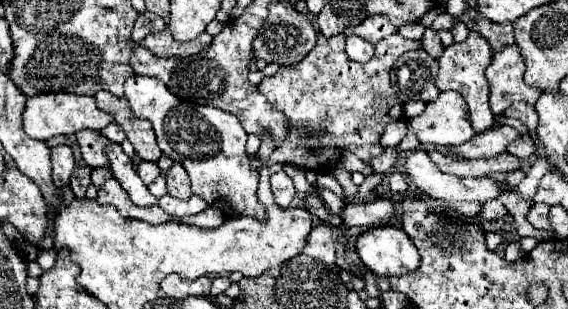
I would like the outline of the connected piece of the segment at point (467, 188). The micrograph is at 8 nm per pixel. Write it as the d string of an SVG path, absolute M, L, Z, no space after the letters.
M414 150L406 156L404 174L410 178L410 184L414 188L434 198L456 202L486 202L498 196L498 186L490 176L458 178L452 174L444 174L424 150Z

